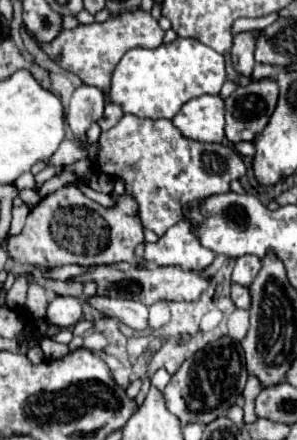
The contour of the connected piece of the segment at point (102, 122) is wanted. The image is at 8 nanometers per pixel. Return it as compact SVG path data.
M107 97L107 99L105 99L105 113L103 113L103 117L101 117L97 123L99 123L99 127L101 127L103 131L107 131L107 129L111 129L121 117L123 117L121 107L115 105L115 103Z

